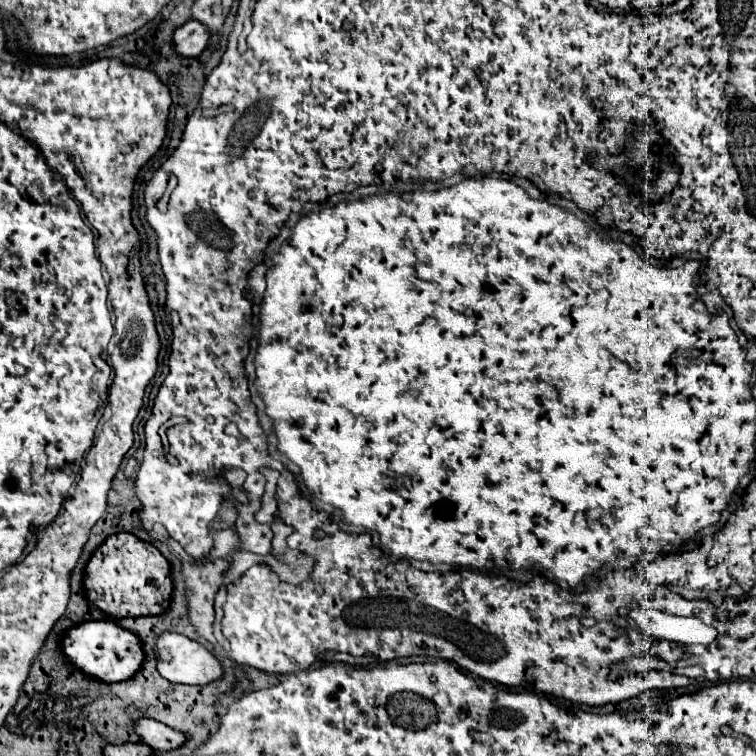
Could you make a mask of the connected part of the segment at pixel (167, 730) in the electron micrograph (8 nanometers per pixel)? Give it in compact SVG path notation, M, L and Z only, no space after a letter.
M142 718L136 724L136 732L142 742L152 746L154 750L176 750L184 744L184 740L188 740L188 736L184 736L182 732L176 732L174 728L150 718Z

